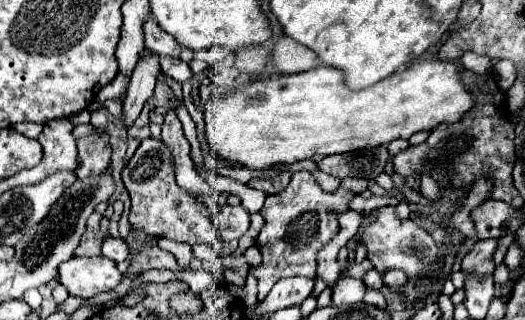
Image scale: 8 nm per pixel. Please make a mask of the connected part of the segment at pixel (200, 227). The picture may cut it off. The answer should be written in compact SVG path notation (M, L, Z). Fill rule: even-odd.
M143 139L135 155L125 165L121 177L131 197L129 223L135 229L153 237L165 237L187 245L213 243L219 237L211 223L211 209L203 201L193 199L185 189L177 187L173 177L173 157L161 139Z

